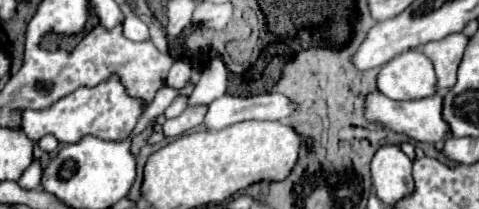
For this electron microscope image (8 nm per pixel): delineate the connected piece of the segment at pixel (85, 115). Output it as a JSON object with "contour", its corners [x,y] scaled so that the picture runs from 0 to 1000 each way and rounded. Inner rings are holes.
{"contour":[[[242,354],[221,373],[200,411],[167,411],[150,450],[134,459],[100,526],[46,526],[46,622],[58,660],[79,670],[96,641],[113,641],[129,689],[159,689],[175,651],[200,651],[217,670],[259,670],[276,641],[292,545],[301,536],[301,488],[292,469],[267,459],[259,402]]]}

